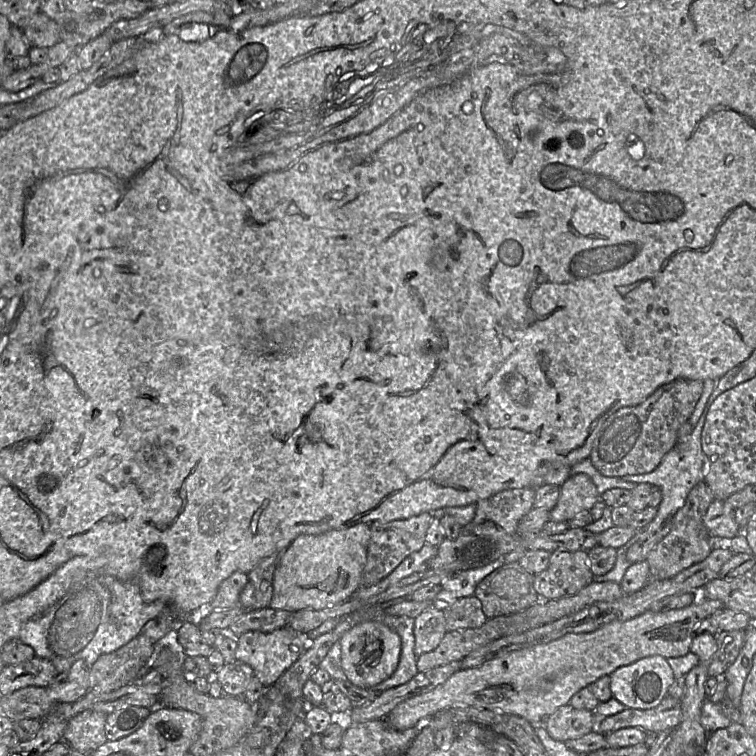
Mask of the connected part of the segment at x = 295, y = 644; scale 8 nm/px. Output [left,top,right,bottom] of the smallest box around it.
[236,626,310,687]

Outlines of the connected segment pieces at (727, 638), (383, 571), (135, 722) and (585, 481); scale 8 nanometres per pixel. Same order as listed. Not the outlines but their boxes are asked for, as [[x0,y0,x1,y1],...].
[[708,630,745,677],[361,512,433,588],[105,706,151,741],[550,473,600,522]]

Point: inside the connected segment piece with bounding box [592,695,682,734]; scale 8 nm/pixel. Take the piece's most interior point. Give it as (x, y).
(667, 714)

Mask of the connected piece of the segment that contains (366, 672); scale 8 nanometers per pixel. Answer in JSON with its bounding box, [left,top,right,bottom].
[339,621,402,689]

